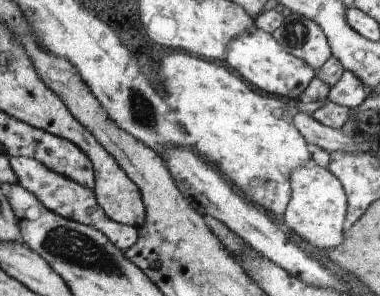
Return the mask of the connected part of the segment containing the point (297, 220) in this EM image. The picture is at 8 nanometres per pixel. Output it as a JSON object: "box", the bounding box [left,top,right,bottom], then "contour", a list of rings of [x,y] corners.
{"box":[284,163,348,250],"contour":[[[304,163],[290,173],[291,199],[284,215],[285,229],[290,229],[319,250],[338,247],[344,243],[344,223],[348,203],[342,183],[336,175],[313,163]]]}

